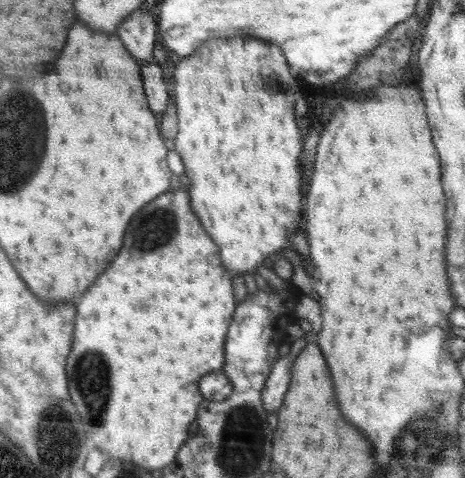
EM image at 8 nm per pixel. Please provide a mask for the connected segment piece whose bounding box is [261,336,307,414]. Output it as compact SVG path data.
M305 336L292 340L290 343L290 352L274 363L263 387L261 401L267 414L277 411L282 406L282 401L289 389L294 360L307 345Z

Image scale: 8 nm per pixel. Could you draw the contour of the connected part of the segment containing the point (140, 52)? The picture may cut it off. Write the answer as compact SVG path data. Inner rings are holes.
M141 6L131 12L117 28L116 35L121 37L139 64L156 61L152 51L158 39L157 21L155 12Z

